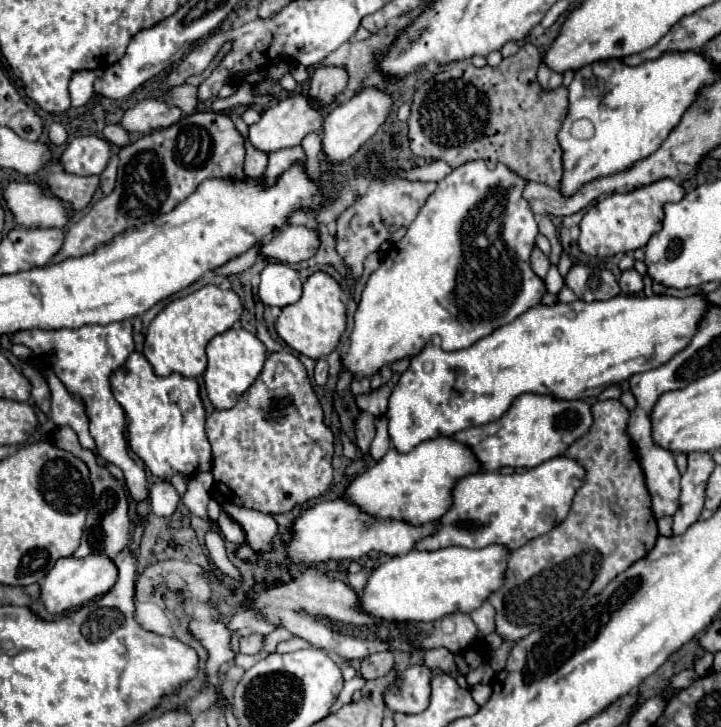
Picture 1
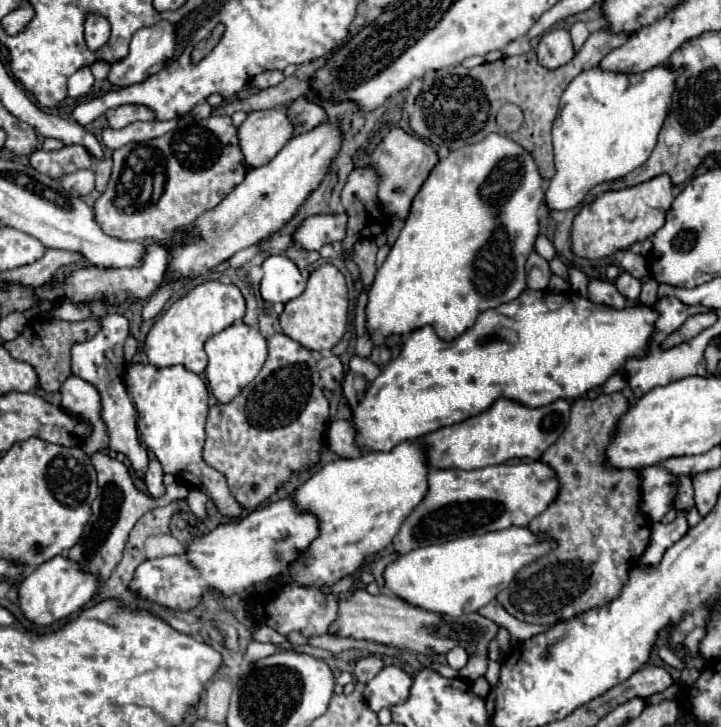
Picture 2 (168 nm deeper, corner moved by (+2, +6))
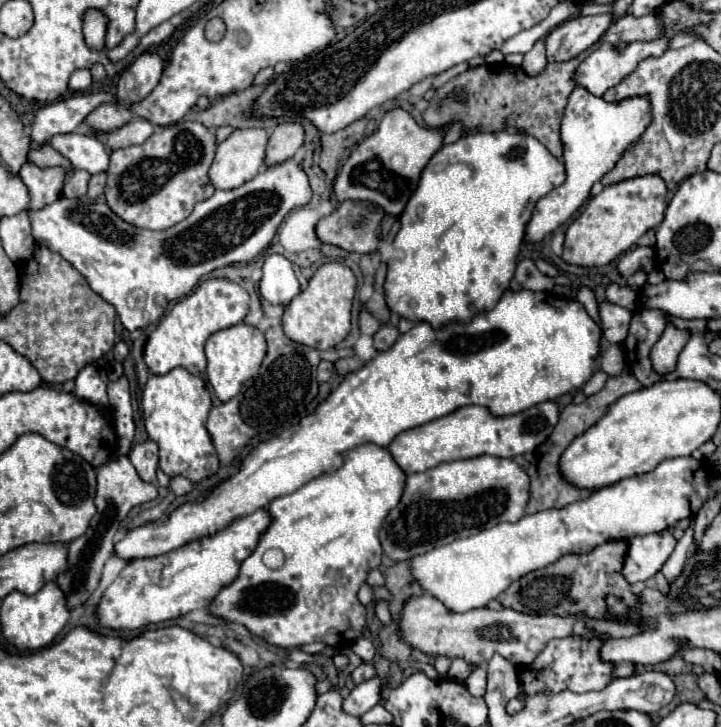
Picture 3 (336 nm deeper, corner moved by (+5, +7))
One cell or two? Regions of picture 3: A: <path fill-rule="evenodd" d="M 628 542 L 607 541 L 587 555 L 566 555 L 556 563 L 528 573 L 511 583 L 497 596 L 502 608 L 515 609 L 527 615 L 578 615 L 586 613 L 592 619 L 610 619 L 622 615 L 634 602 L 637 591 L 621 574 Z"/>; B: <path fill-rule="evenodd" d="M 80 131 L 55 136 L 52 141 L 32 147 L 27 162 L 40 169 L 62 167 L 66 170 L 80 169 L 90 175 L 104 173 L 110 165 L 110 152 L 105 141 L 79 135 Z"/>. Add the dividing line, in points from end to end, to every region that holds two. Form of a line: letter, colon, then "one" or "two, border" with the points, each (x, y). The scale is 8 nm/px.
A: one
B: two, border (48, 143), (71, 163), (73, 169)

